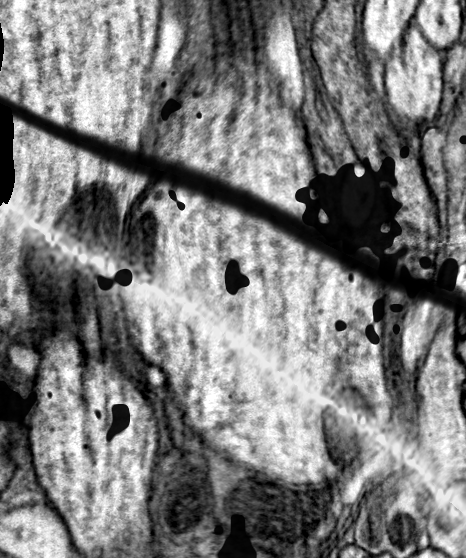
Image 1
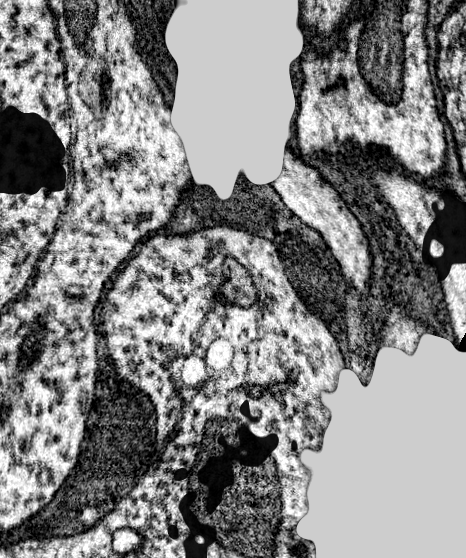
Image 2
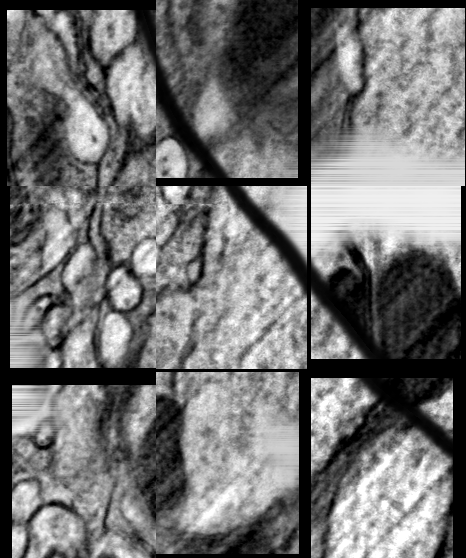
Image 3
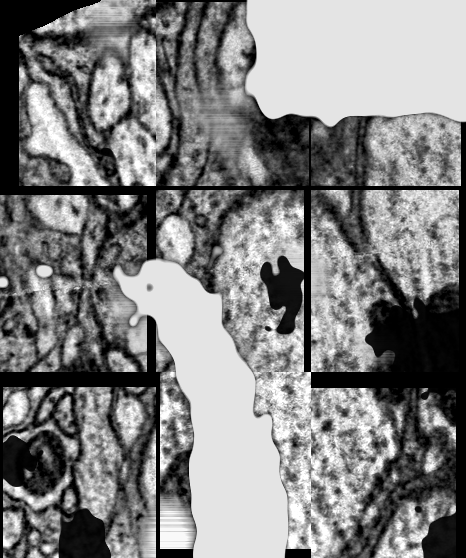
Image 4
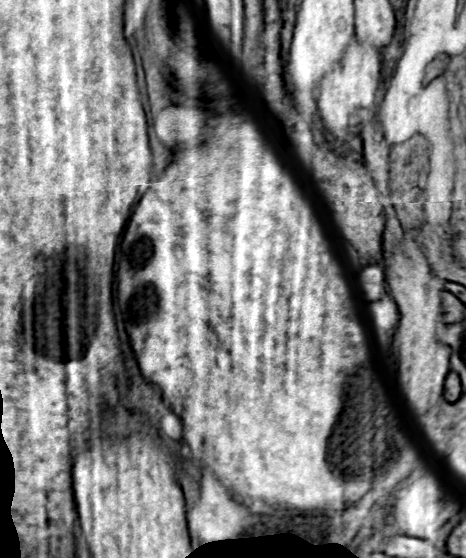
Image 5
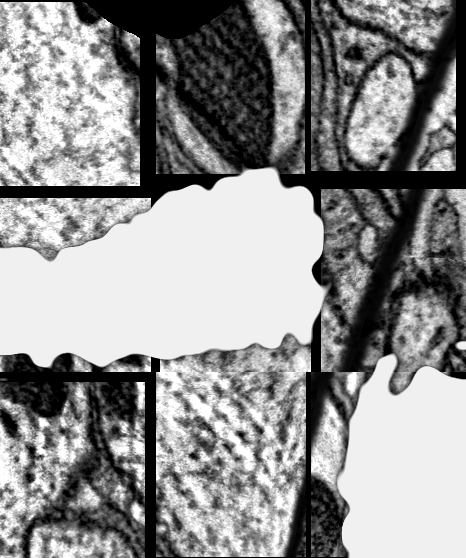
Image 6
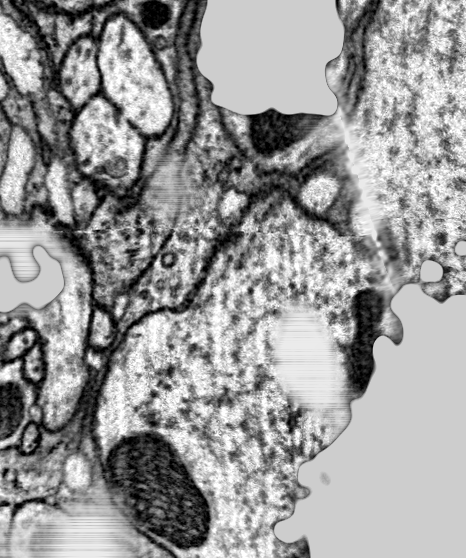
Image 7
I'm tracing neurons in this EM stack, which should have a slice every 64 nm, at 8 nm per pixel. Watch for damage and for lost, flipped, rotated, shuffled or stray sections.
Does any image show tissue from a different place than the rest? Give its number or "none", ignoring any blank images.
2

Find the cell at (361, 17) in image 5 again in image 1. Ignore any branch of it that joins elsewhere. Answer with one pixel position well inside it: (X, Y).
(439, 15)

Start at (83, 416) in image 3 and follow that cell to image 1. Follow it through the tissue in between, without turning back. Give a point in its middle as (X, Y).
(444, 438)

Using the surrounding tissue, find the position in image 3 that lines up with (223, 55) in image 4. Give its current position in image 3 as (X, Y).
(198, 10)

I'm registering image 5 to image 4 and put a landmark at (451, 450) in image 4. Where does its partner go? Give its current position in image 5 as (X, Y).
(89, 384)

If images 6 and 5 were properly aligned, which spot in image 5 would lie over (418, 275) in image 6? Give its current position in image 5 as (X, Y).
(399, 221)

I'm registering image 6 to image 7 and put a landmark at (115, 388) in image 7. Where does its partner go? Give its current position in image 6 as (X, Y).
(329, 417)

